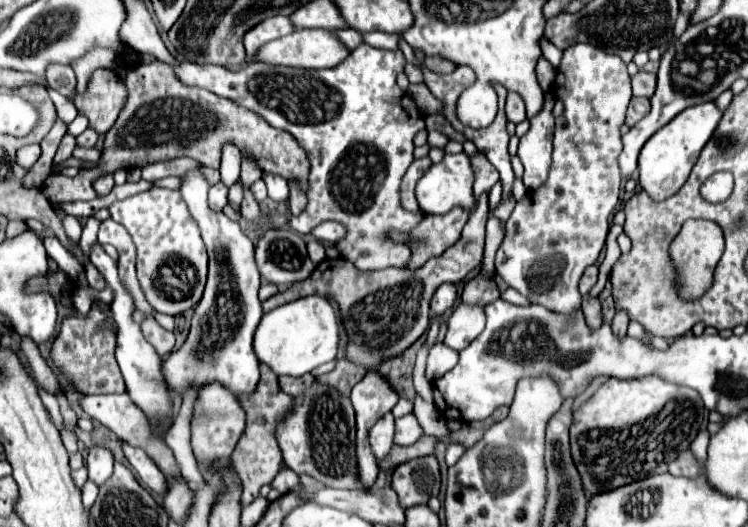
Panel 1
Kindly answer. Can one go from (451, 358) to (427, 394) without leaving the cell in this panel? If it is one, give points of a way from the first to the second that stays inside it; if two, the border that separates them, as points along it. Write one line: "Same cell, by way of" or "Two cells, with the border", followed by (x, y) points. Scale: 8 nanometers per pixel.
Two cells, with the border (431, 348), (430, 354), (428, 354), (428, 362), (426, 362), (426, 378), (428, 379), (428, 382), (433, 383)

